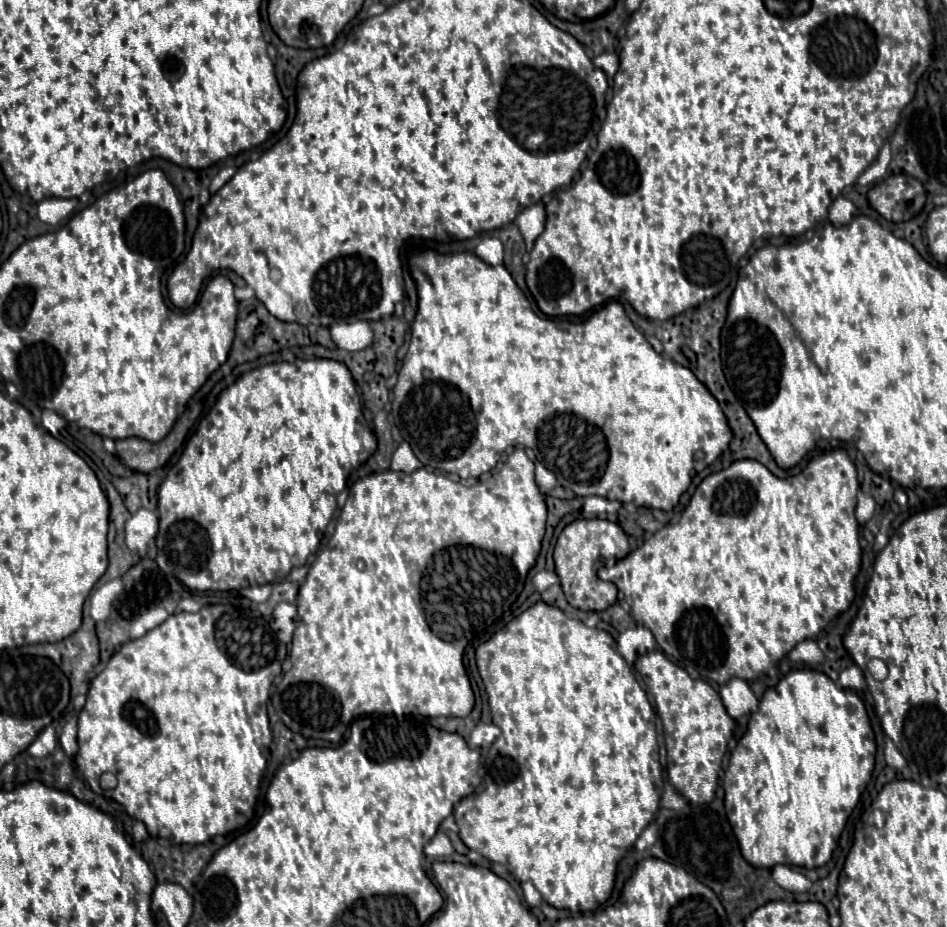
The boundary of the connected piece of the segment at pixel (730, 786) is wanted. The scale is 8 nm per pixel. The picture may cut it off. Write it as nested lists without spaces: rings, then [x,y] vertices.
[[[794,670],[770,688],[758,712],[750,716],[748,732],[734,748],[724,773],[724,808],[748,864],[772,870],[778,864],[820,868],[830,862],[850,812],[858,806],[874,770],[876,742],[864,708],[854,691],[836,686],[826,674]]]

